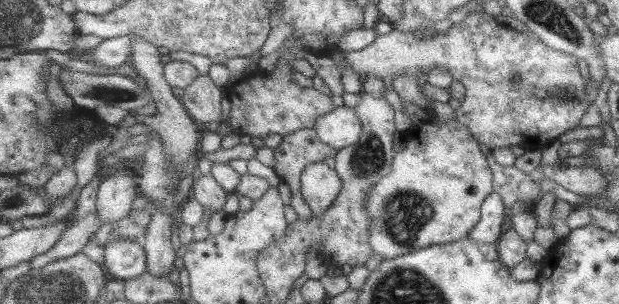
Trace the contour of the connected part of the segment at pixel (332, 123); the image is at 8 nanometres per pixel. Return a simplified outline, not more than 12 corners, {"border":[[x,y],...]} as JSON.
{"border":[[343,105],[319,118],[316,130],[339,151],[361,141],[357,107]]}

